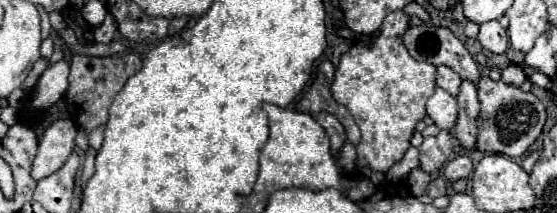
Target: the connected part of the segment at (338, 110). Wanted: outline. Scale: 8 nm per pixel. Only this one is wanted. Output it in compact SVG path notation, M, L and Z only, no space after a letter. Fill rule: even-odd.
M322 60L318 66L314 82L310 84L308 92L298 100L296 110L308 112L308 114L318 114L318 112L334 114L344 124L348 140L352 144L358 144L360 142L360 130L358 130L356 122L352 120L350 112L344 106L336 104L336 100L332 98L332 94L330 94L332 80L334 80L334 66L330 60Z

